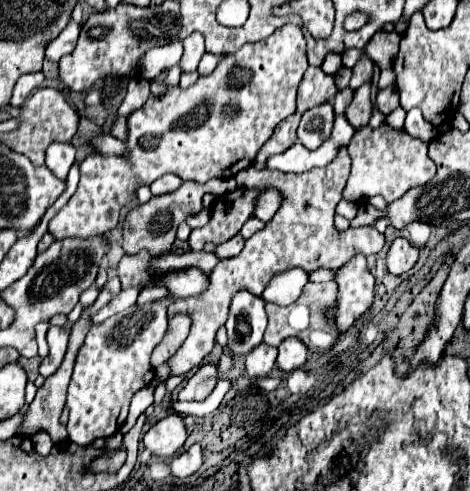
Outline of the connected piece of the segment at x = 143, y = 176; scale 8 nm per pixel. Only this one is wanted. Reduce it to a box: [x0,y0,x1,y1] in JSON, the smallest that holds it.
[48,24,308,240]

